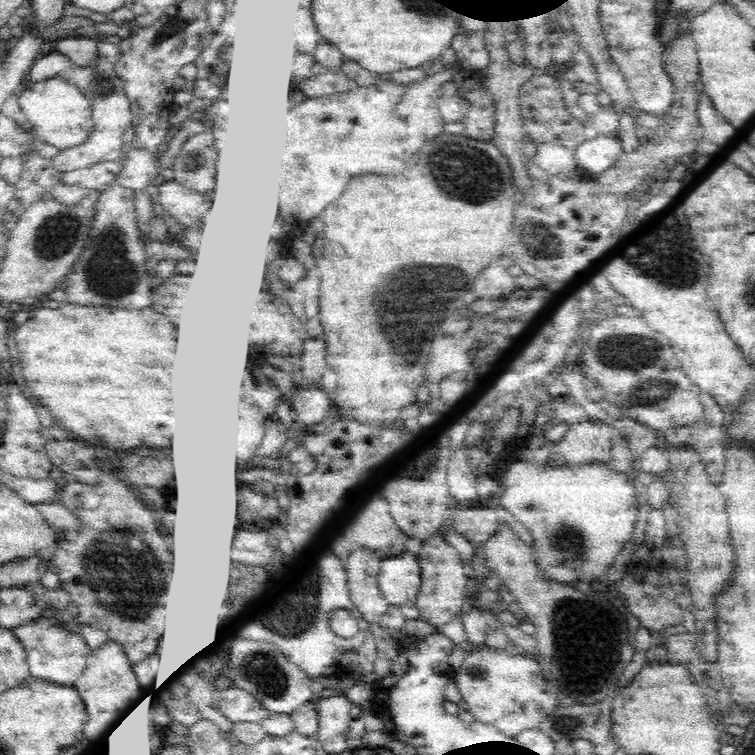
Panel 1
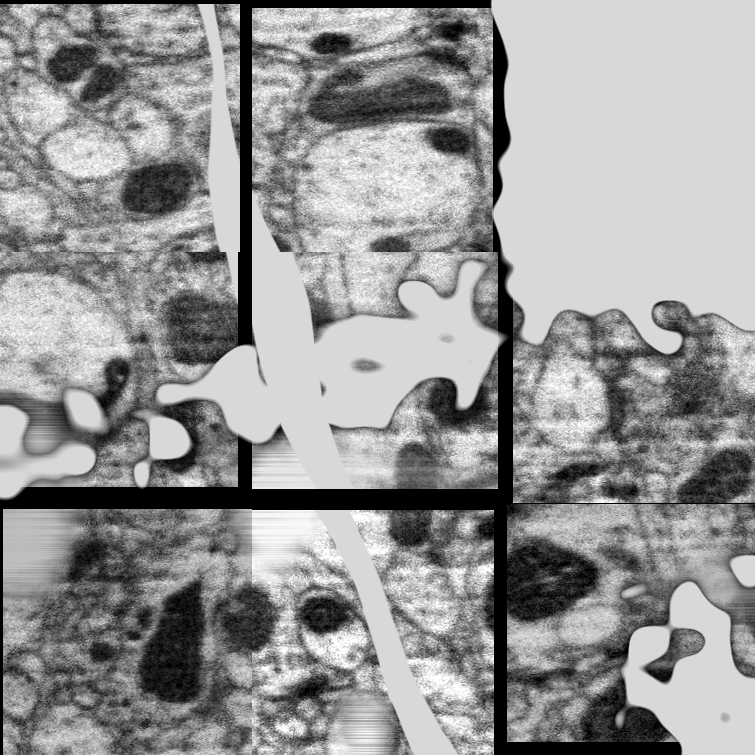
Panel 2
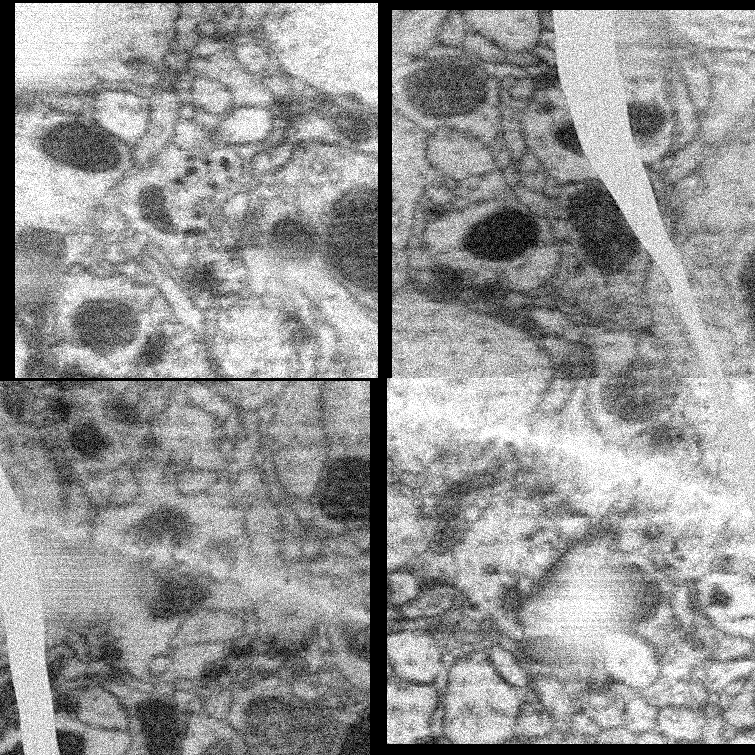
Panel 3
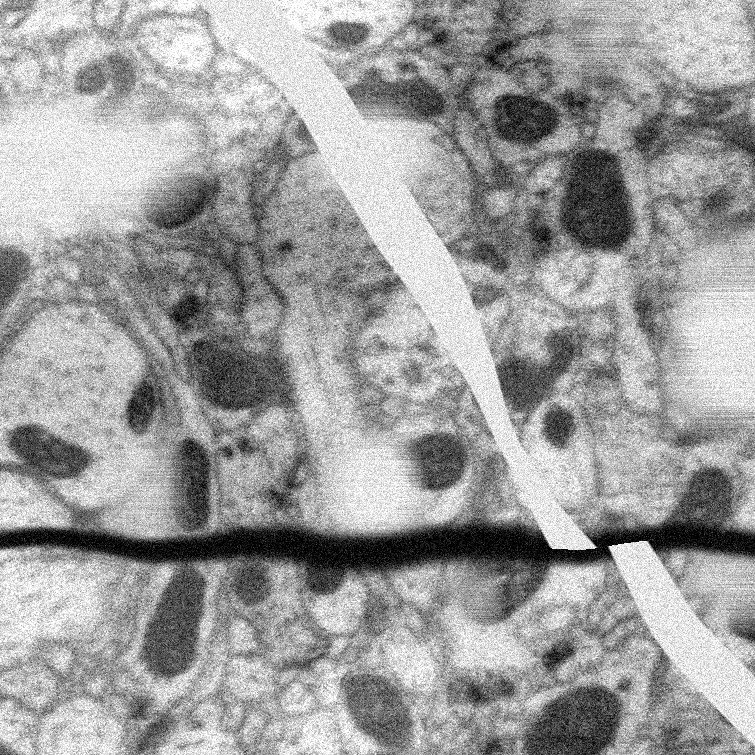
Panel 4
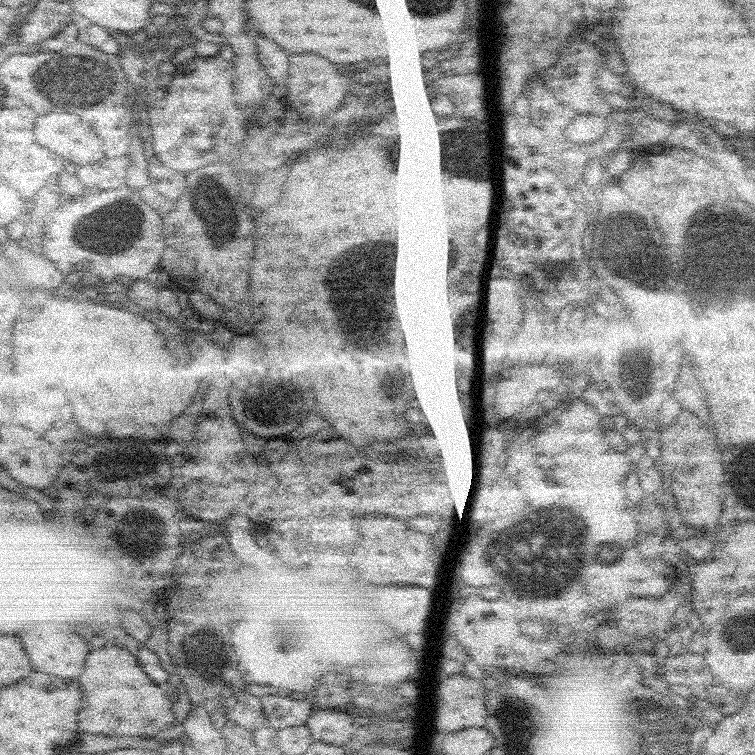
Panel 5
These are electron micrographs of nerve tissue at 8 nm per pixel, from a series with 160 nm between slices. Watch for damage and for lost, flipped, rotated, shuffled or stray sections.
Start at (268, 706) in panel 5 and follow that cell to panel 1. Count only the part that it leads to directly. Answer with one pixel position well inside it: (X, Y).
(258, 668)

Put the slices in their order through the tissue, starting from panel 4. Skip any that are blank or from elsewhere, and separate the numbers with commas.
4, 2, 3, 5, 1

